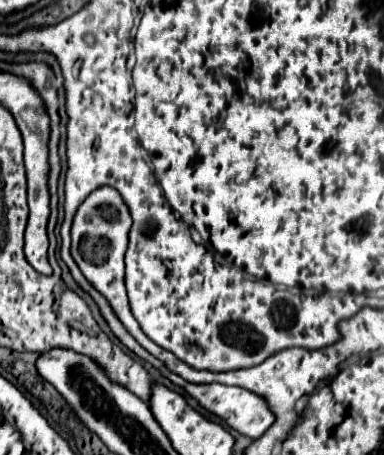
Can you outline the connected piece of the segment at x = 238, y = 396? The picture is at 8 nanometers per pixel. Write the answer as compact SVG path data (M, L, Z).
M126 331L126 333L114 333L114 335L116 335L116 337L120 339L120 343L126 345L132 353L136 353L140 359L152 363L152 365L154 365L166 379L170 379L174 385L182 387L190 397L194 397L194 399L200 403L200 407L204 407L206 411L210 411L210 413L214 413L216 417L220 417L222 421L226 421L226 425L228 425L230 429L242 433L242 435L246 435L246 437L250 437L250 439L258 439L258 437L260 437L260 435L274 423L274 415L272 415L272 411L266 407L266 403L264 403L258 395L248 393L248 391L242 389L242 387L226 387L226 385L214 385L214 383L210 383L210 385L194 385L194 383L182 381L182 377L170 373L170 371L162 365L162 361L156 361L146 349L142 349L142 347L136 343L136 339L134 339L128 331Z

